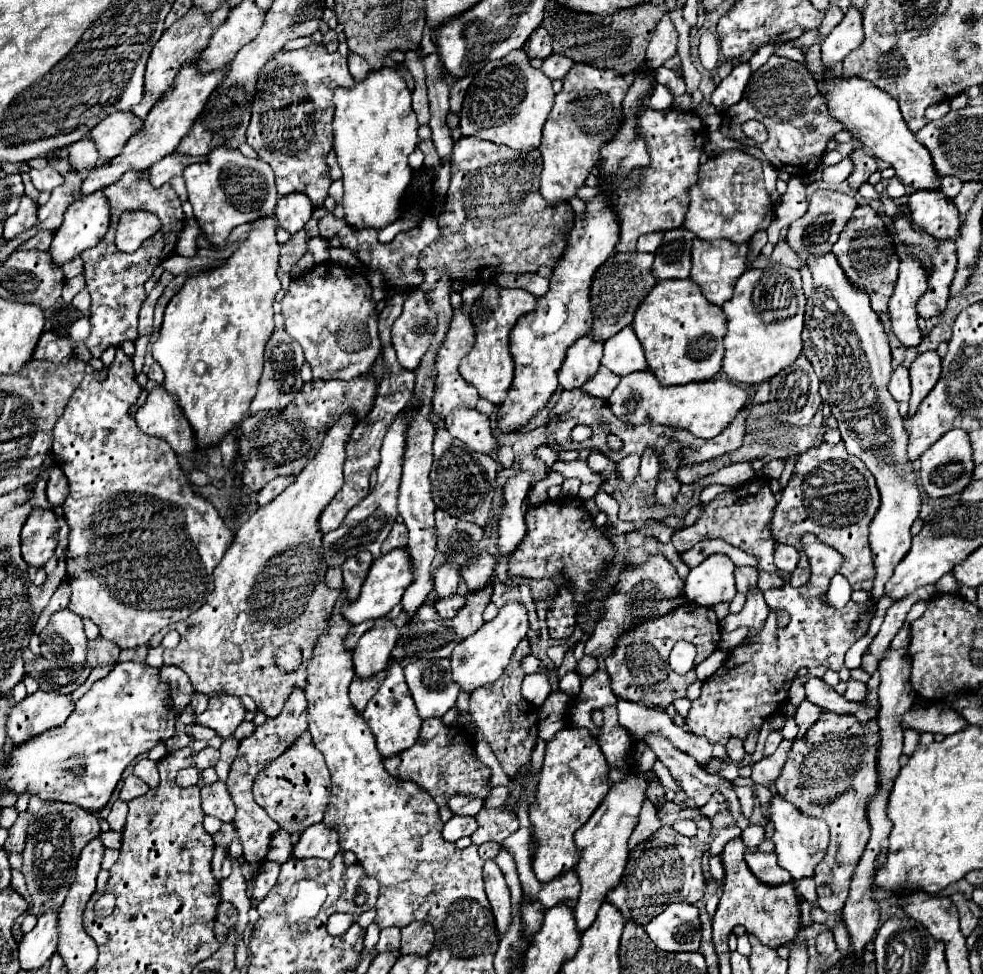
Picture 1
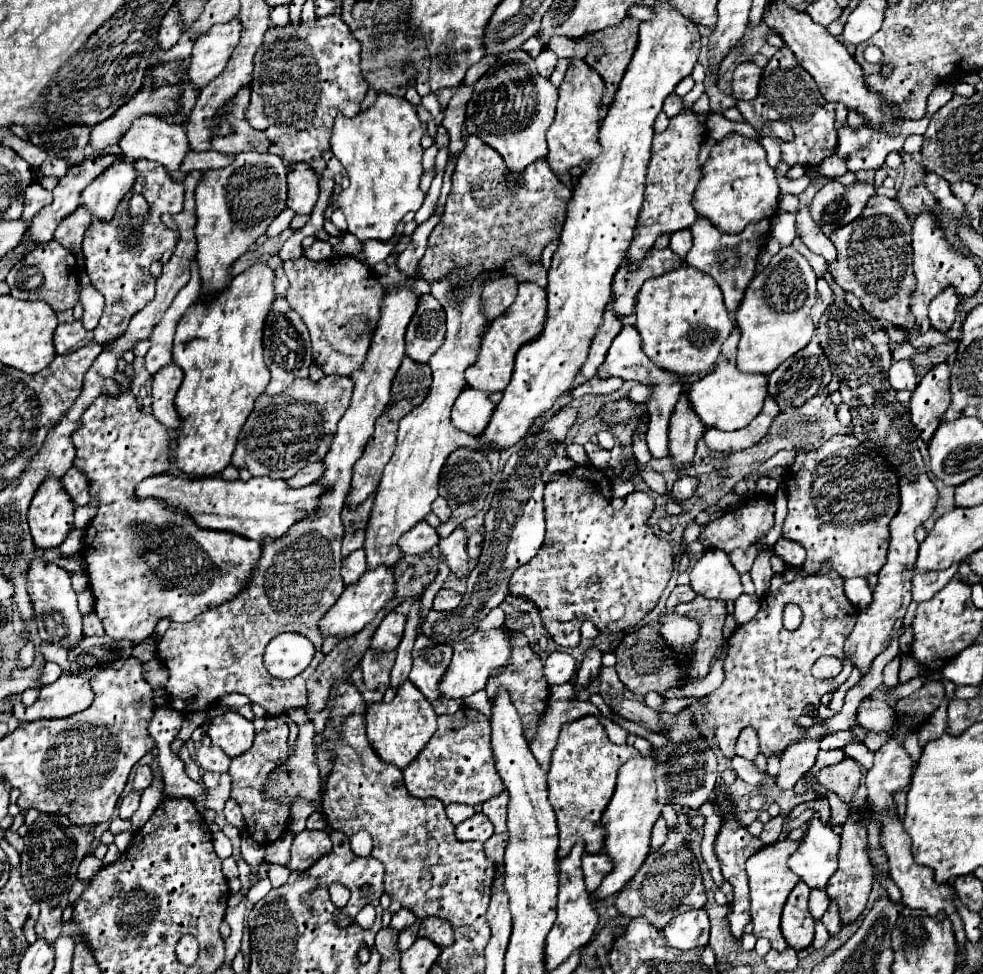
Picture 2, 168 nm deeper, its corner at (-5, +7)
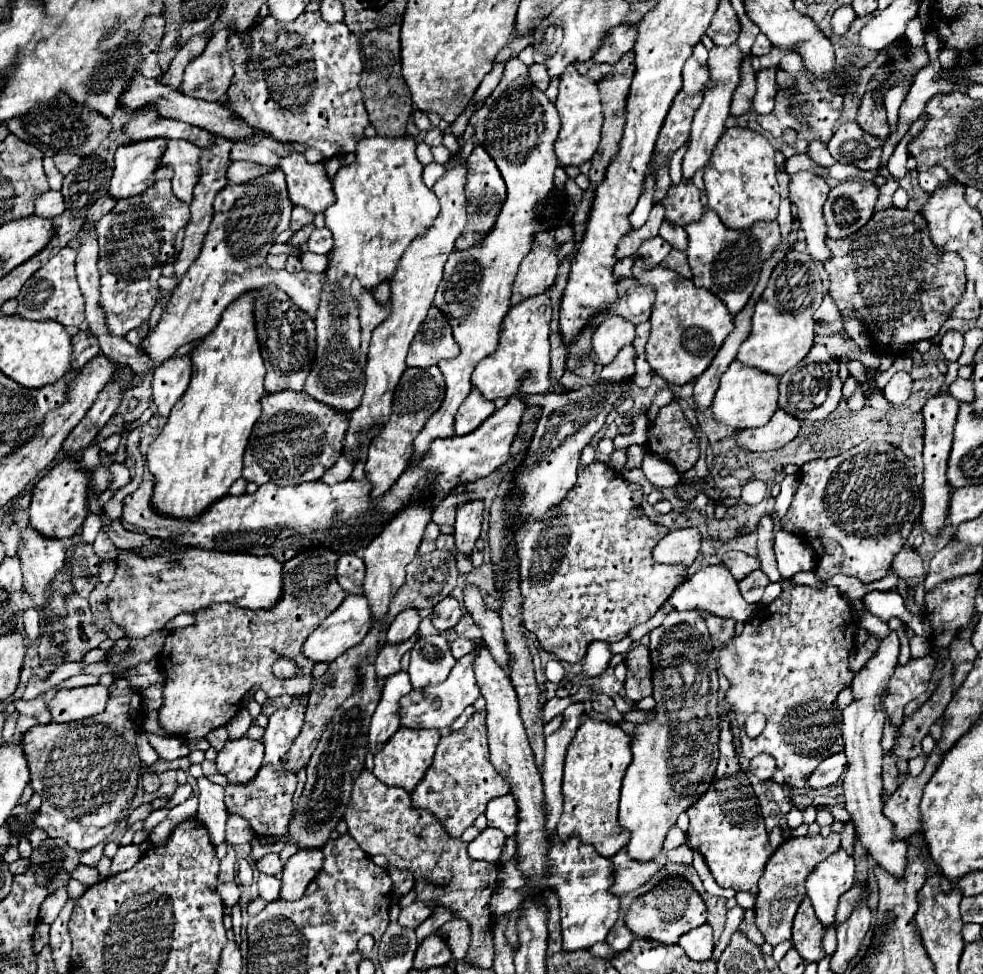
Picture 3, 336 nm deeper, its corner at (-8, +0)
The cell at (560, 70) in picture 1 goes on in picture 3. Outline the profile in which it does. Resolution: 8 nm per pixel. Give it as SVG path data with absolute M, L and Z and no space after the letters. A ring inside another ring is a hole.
M531 65L531 67L529 67L529 79L531 79L531 83L533 83L539 91L545 91L545 89L549 87L547 67L545 67L545 65Z

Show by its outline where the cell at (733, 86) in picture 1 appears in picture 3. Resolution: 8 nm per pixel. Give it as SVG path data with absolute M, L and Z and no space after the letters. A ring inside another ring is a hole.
M769 67L769 69L763 69L757 73L757 93L755 93L753 109L761 115L771 113L771 109L773 109L773 99L777 93L777 81L775 81L777 71L779 71L779 67Z

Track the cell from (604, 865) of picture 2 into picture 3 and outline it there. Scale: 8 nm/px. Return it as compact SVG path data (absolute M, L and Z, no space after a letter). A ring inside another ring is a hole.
M621 849L613 857L613 865L615 865L615 889L611 889L611 891L615 895L623 895L623 893L629 893L629 891L639 889L655 873L659 873L663 869L663 865L659 861L641 863L641 861L631 859L625 849Z

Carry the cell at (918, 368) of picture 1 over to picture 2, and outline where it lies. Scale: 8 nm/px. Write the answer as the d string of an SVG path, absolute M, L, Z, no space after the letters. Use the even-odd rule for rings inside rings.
M946 362L934 364L918 382L908 404L912 424L916 426L920 438L928 442L936 428L940 426L940 414L950 402L950 368Z

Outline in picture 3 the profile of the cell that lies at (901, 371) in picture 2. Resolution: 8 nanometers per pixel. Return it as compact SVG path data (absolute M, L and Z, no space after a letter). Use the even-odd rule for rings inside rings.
M899 371L891 377L891 381L883 387L883 397L891 403L891 405L901 405L903 401L907 401L909 393L913 387L913 379L909 373Z

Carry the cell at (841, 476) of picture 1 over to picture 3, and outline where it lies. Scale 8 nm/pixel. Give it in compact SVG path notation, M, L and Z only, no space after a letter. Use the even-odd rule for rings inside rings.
M871 443L871 449L861 445L851 453L803 465L799 489L781 523L785 531L797 531L815 549L819 555L815 575L819 579L827 581L837 573L847 573L857 577L861 583L873 583L889 573L895 555L907 543L911 529L917 525L921 509L923 497L921 487L915 483L913 461L889 443Z

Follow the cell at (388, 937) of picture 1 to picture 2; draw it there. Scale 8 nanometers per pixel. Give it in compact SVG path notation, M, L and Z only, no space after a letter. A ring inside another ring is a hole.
M400 908L400 910L398 910L394 916L392 916L390 928L392 928L392 930L396 930L396 932L402 932L402 930L410 928L414 922L418 922L416 914L412 914L410 910L404 910L404 908Z

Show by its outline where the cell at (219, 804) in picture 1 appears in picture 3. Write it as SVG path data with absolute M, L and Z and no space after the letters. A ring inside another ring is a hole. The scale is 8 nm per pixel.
M229 815L227 819L227 835L225 841L229 845L239 845L239 843L249 843L255 837L249 821L245 821L239 815Z

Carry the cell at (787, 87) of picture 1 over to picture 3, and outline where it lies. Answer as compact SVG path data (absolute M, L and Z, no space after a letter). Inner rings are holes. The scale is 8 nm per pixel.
M793 51L785 53L781 59L781 69L791 73L797 79L797 87L795 89L779 89L777 97L775 97L775 109L769 115L759 115L757 123L782 143L783 148L780 148L780 151L785 159L788 159L793 153L807 153L807 147L813 139L821 139L823 143L829 141L829 137L833 135L835 123L841 119L843 97L837 95L825 79L815 77L811 71L807 71L803 65L803 57L799 53L793 53ZM785 129L797 131L795 145L788 145L785 141L780 140Z

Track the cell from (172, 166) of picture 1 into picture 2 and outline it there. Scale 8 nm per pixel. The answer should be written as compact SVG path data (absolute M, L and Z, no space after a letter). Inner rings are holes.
M190 150L184 158L184 162L180 164L180 172L182 174L190 174L194 170L208 170L208 168L224 168L232 162L234 154L222 154L216 150L204 150L204 152L196 152Z

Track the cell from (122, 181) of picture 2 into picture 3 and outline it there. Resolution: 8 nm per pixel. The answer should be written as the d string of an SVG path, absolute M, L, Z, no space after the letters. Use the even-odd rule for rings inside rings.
M165 137L121 145L115 153L115 171L109 195L113 195L115 199L129 199L147 191L155 183L155 171L165 149Z

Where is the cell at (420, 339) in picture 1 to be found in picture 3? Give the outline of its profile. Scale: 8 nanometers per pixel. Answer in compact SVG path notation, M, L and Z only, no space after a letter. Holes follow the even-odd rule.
M431 307L427 319L421 323L407 355L409 367L431 367L441 359L453 359L459 355L459 345L453 339L451 325L445 315Z

